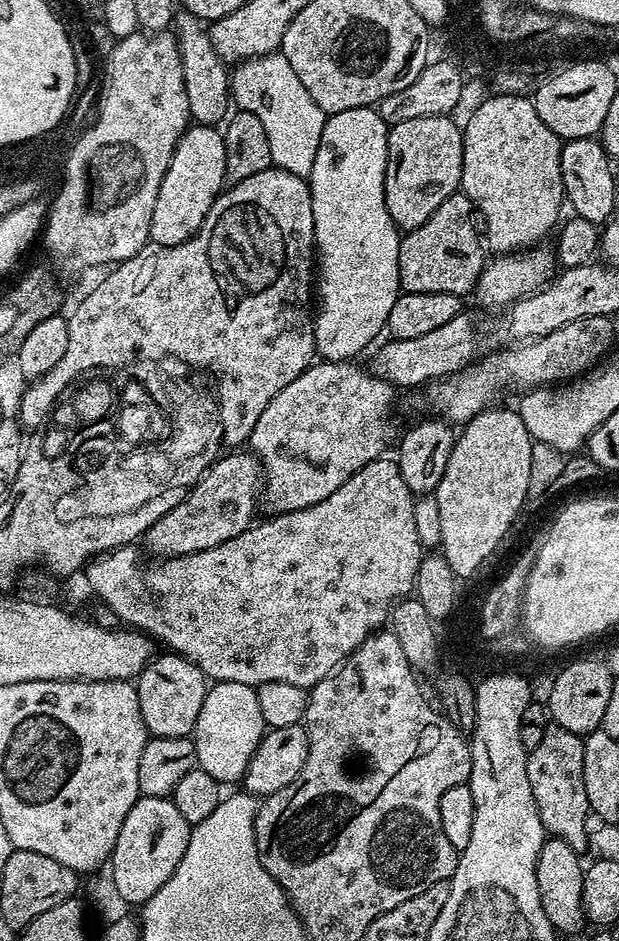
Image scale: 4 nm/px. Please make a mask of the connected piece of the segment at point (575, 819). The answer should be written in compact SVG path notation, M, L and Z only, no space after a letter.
M549 723L546 734L542 734L542 742L538 742L538 746L528 753L530 790L534 790L534 802L545 833L577 850L587 849L590 831L590 809L586 786L582 782L583 749L584 737Z

